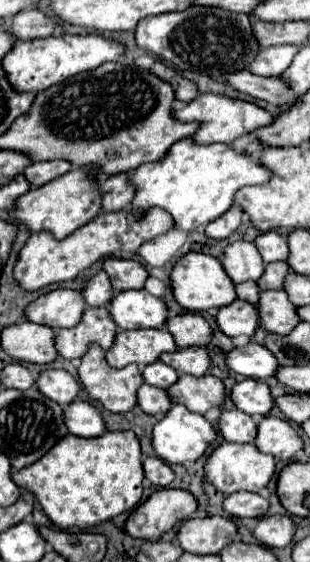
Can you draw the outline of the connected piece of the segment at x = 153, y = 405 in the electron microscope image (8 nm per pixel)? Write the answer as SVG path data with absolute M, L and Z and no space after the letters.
M141 384L139 392L137 392L137 404L141 406L141 410L145 414L165 414L171 408L171 400L167 396L165 390L149 386L149 384Z

